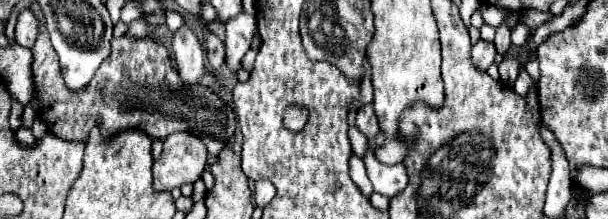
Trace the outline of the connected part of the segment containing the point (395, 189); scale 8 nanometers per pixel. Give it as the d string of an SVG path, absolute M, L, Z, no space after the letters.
M368 141L368 155L364 157L366 163L366 171L368 171L368 179L374 185L374 191L386 197L394 197L396 193L404 191L404 187L408 185L408 173L404 169L404 163L396 163L396 165L384 165L374 157L372 151L372 143Z

